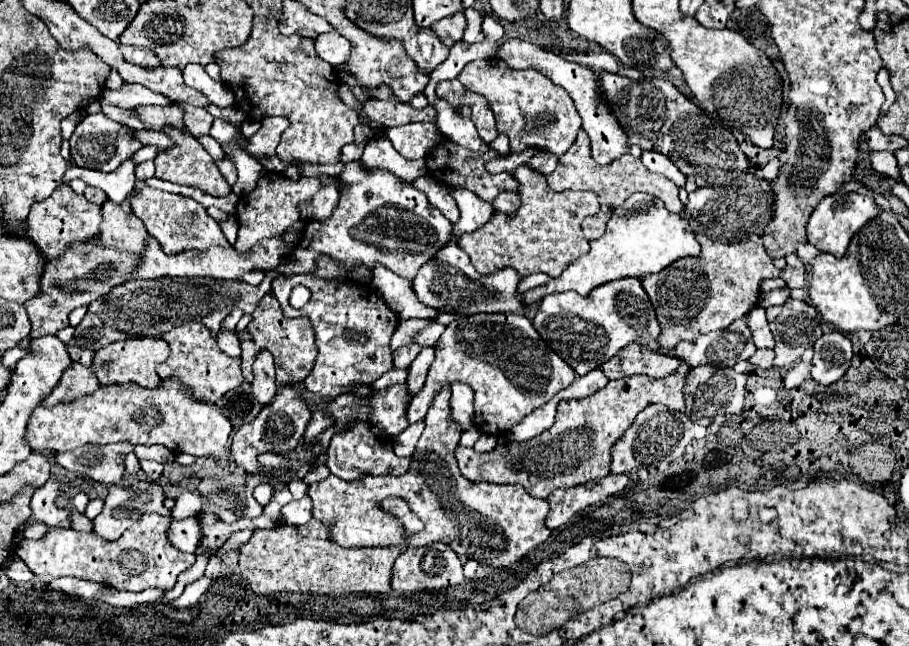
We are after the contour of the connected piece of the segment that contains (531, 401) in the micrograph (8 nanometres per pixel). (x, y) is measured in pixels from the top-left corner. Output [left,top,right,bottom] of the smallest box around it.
[409,314,575,436]

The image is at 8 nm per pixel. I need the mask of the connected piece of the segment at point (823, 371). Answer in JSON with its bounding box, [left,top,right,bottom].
[811,332,853,386]

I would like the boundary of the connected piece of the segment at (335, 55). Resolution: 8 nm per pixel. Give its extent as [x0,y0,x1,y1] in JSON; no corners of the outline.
[315,30,351,64]

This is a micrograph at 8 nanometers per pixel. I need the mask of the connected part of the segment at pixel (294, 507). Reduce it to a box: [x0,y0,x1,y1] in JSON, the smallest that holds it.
[283,496,313,526]

